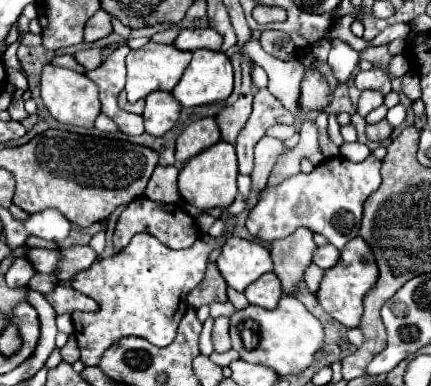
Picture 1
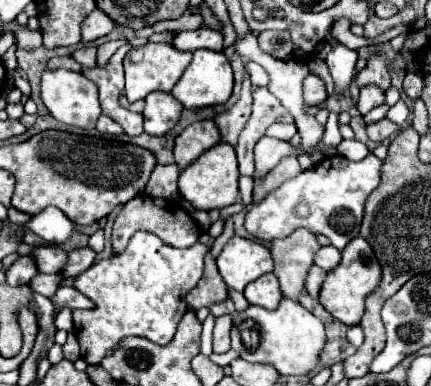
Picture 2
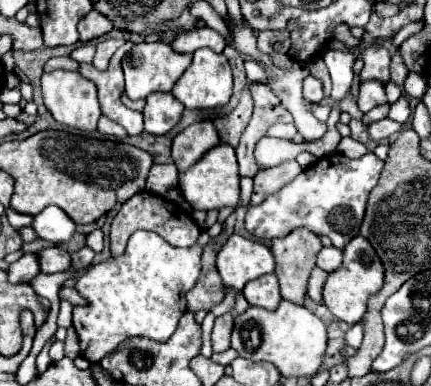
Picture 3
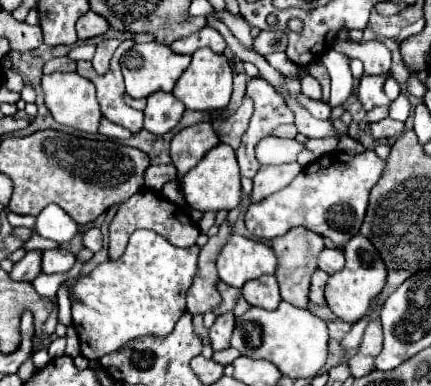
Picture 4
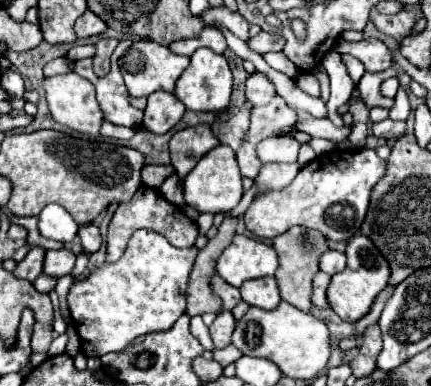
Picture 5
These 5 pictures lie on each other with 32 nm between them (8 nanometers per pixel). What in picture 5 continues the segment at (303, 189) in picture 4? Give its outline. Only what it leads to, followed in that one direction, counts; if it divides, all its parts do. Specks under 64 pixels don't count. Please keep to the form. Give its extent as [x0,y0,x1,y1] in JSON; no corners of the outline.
[244,148,386,240]

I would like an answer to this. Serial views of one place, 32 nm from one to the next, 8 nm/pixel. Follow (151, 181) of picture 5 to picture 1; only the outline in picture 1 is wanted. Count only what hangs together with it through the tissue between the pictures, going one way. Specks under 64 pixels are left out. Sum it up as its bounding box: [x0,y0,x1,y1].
[146,166,180,204]

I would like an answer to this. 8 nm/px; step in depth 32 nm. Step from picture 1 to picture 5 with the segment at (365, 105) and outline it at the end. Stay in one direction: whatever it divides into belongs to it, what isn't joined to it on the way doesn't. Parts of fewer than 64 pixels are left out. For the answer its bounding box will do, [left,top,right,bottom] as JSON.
[358,66,398,109]

